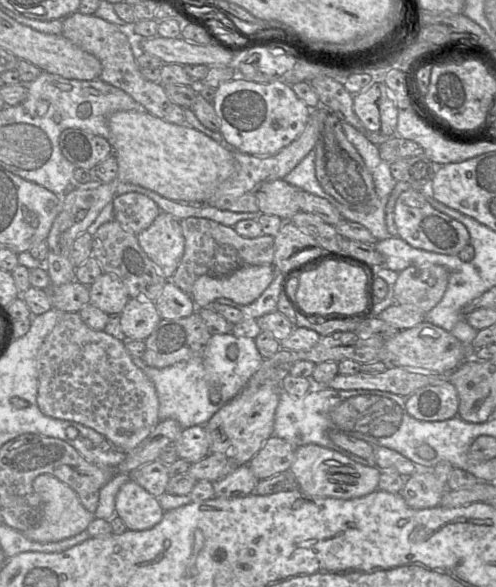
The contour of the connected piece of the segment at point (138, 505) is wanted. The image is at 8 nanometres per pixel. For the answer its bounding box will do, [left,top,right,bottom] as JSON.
[115,479,165,531]

